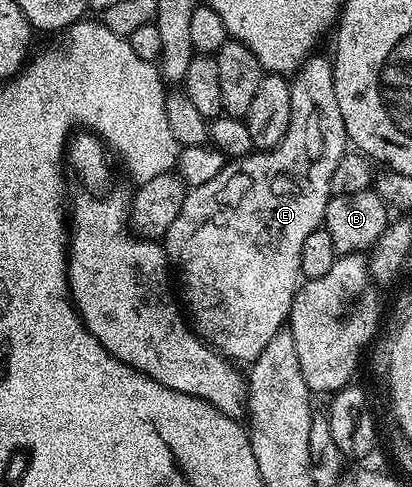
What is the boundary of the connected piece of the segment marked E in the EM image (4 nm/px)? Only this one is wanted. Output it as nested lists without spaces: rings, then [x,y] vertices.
[[[316,51],[300,64],[300,68],[296,70],[290,81],[290,123],[282,141],[273,149],[253,151],[247,157],[237,157],[229,160],[224,169],[218,171],[218,175],[214,175],[214,179],[210,179],[210,183],[191,186],[184,194],[182,211],[178,211],[178,219],[174,219],[174,223],[170,223],[168,234],[162,239],[164,250],[168,252],[169,262],[178,274],[182,301],[190,314],[191,324],[213,349],[217,349],[219,353],[224,354],[225,357],[236,363],[241,363],[240,361],[251,363],[254,359],[258,359],[258,355],[262,355],[266,343],[270,343],[270,339],[274,339],[274,335],[278,335],[278,331],[285,328],[292,312],[292,303],[296,300],[297,288],[302,281],[300,275],[302,243],[310,236],[310,231],[323,226],[328,201],[334,196],[332,192],[334,167],[338,167],[338,163],[344,158],[350,142],[346,127],[342,123],[342,111],[338,107],[338,95],[334,95],[332,63],[333,58],[331,56],[323,57],[320,51]]]

